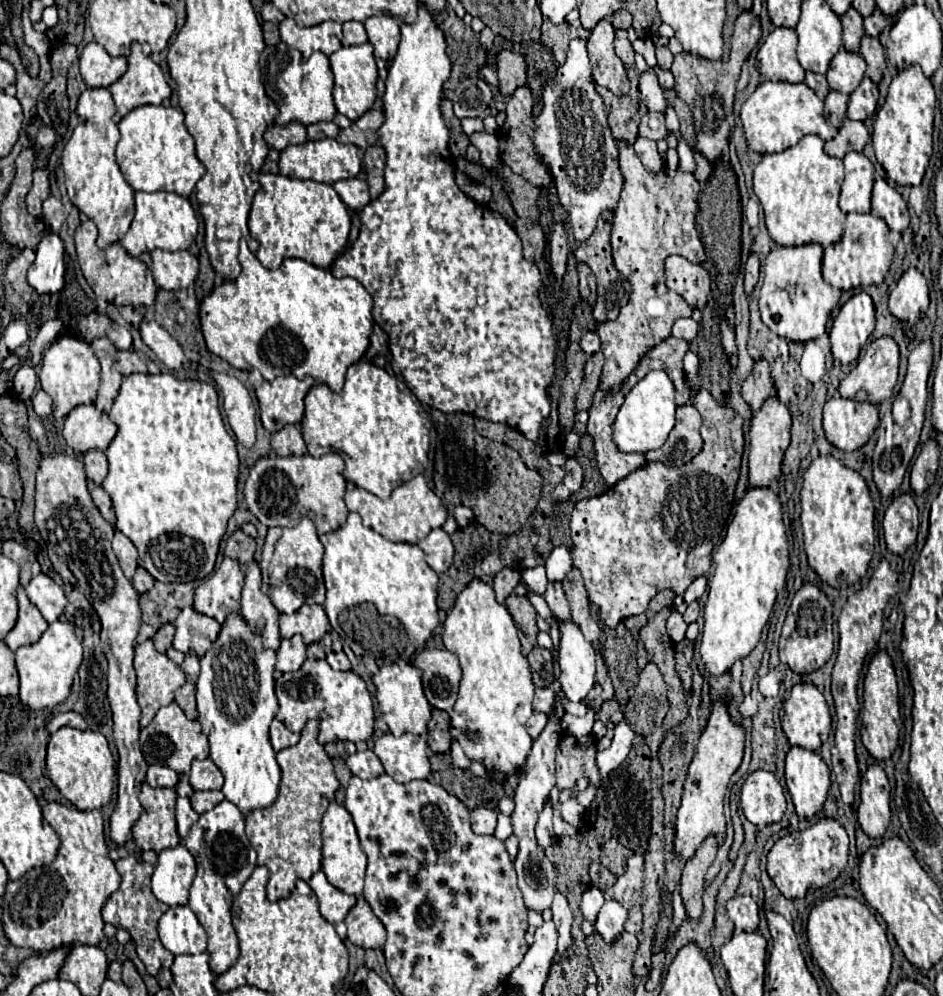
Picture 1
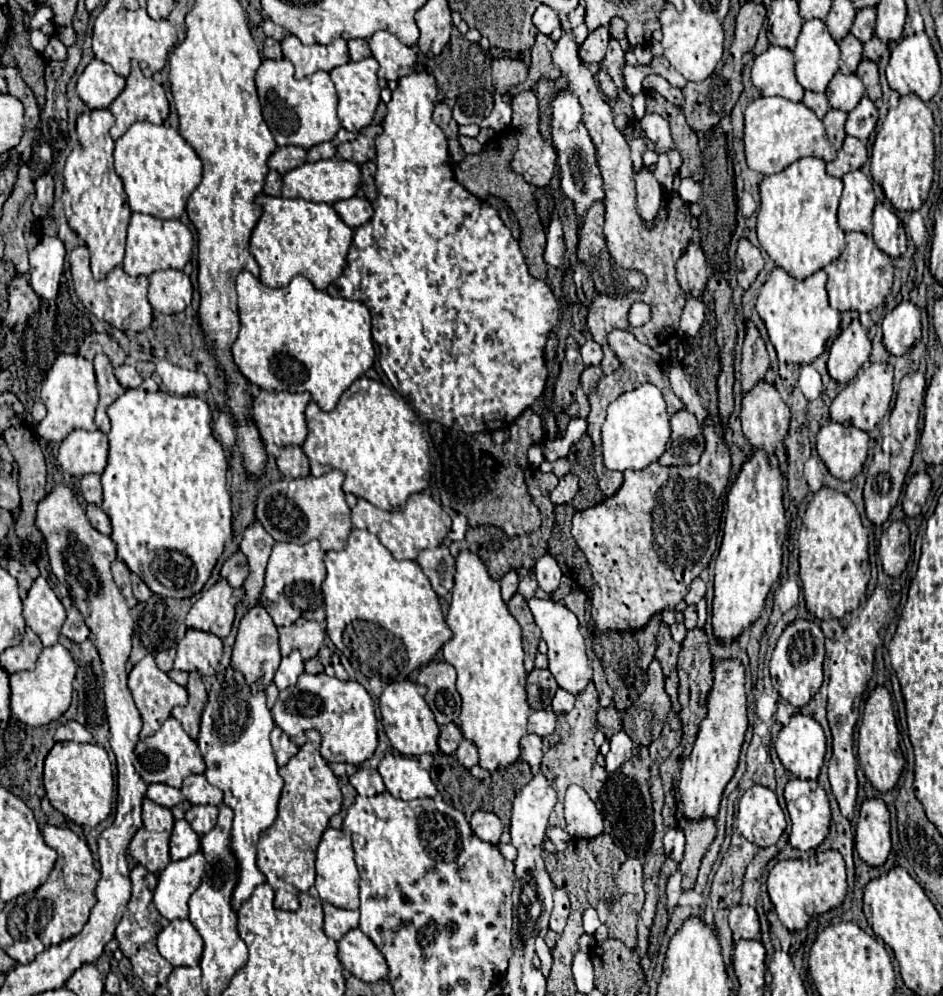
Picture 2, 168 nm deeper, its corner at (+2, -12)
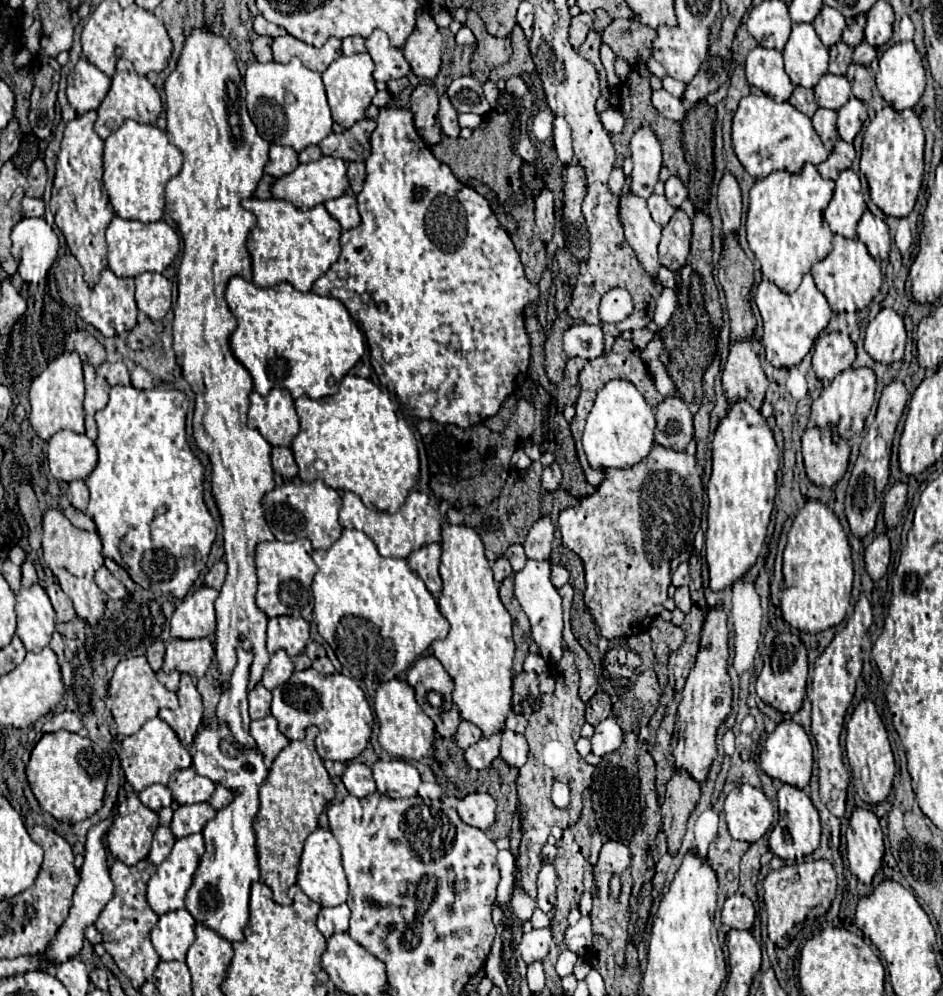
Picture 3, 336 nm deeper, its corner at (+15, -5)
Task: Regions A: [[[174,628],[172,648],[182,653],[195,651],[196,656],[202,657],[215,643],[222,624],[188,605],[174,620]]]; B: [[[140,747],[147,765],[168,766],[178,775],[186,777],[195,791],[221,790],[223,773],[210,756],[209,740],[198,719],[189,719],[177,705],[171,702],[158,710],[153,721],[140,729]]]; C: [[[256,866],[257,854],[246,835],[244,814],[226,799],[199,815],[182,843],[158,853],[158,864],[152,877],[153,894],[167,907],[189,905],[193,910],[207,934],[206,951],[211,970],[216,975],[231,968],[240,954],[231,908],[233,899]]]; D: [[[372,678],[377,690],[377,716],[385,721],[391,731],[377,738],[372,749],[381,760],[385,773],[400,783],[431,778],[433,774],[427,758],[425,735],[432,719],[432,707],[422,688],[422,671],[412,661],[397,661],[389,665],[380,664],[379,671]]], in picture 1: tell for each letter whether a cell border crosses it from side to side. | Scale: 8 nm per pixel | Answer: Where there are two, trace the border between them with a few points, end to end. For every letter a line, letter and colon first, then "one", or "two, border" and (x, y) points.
A: one
B: two, border (207, 757), (203, 759), (196, 758), (191, 763), (186, 777)
C: two, border (183, 843), (195, 862), (195, 874), (189, 889), (188, 904)
D: two, border (390, 733), (398, 736), (410, 732), (424, 736)

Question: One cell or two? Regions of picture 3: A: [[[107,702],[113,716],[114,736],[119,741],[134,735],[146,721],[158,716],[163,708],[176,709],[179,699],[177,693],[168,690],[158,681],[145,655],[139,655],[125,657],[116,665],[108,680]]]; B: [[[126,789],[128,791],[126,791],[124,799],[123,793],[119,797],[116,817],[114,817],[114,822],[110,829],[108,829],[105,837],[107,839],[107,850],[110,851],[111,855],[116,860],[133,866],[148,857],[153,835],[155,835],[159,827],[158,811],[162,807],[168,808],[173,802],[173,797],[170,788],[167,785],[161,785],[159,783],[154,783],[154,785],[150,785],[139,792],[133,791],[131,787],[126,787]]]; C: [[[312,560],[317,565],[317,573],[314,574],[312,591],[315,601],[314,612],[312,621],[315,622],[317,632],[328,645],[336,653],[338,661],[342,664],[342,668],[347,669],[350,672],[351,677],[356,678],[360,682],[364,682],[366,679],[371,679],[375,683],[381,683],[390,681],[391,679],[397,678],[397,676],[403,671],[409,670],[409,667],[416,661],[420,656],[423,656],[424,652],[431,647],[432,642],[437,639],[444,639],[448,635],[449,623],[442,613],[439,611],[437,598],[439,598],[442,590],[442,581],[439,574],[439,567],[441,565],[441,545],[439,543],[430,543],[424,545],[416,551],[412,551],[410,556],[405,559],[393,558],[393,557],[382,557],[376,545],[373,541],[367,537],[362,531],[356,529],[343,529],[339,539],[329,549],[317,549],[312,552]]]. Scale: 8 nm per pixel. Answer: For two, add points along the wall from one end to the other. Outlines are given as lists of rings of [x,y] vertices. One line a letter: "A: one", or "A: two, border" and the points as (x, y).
A: one
B: two, border (137, 792), (137, 796), (147, 806), (157, 812)
C: two, border (407, 558), (407, 564), (421, 578), (425, 587), (436, 598)

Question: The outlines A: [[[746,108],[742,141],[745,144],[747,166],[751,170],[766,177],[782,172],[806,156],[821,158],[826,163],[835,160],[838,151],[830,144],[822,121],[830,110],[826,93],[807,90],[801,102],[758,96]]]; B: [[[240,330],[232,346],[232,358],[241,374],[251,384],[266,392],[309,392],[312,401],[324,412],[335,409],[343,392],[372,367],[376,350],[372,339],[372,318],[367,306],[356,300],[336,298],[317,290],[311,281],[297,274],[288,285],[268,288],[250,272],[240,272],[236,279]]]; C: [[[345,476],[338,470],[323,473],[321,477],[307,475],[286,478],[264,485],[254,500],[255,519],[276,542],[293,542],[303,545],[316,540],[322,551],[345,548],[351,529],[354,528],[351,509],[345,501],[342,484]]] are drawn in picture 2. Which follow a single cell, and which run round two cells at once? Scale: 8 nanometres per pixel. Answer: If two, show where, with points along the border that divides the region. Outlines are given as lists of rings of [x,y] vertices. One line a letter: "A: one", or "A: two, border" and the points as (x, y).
A: two, border (802, 100), (811, 110), (821, 119)
B: one
C: one

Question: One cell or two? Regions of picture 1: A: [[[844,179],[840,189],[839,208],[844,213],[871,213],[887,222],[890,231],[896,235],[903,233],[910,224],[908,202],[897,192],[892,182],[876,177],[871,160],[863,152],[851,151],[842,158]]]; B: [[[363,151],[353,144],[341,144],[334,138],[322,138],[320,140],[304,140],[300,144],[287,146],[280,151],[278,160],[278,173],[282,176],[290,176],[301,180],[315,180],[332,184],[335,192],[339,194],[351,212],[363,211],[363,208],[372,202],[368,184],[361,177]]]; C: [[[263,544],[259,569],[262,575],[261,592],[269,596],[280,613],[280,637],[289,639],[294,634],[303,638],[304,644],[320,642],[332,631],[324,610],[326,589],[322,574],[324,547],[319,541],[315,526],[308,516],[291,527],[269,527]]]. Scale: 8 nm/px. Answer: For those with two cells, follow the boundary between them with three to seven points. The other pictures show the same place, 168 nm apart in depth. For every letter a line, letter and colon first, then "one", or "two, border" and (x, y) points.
A: two, border (875, 176), (871, 189), (870, 212)
B: two, border (360, 176), (338, 179), (332, 184)
C: two, border (323, 605), (303, 603), (289, 614), (280, 613)

